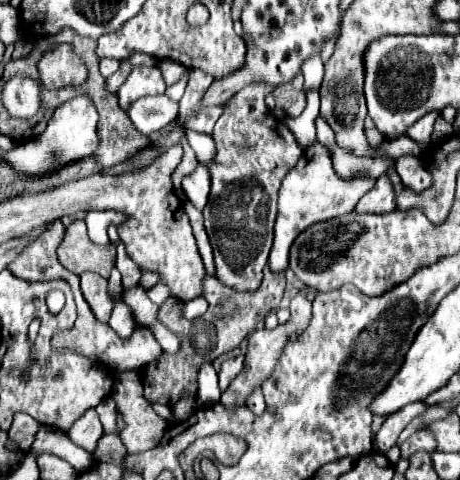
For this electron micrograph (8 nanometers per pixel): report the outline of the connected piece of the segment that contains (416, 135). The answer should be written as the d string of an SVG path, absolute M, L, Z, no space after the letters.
M431 111L431 115L423 115L423 119L419 119L419 123L413 123L411 127L407 127L405 135L417 143L429 143L437 115L439 115L439 111Z

